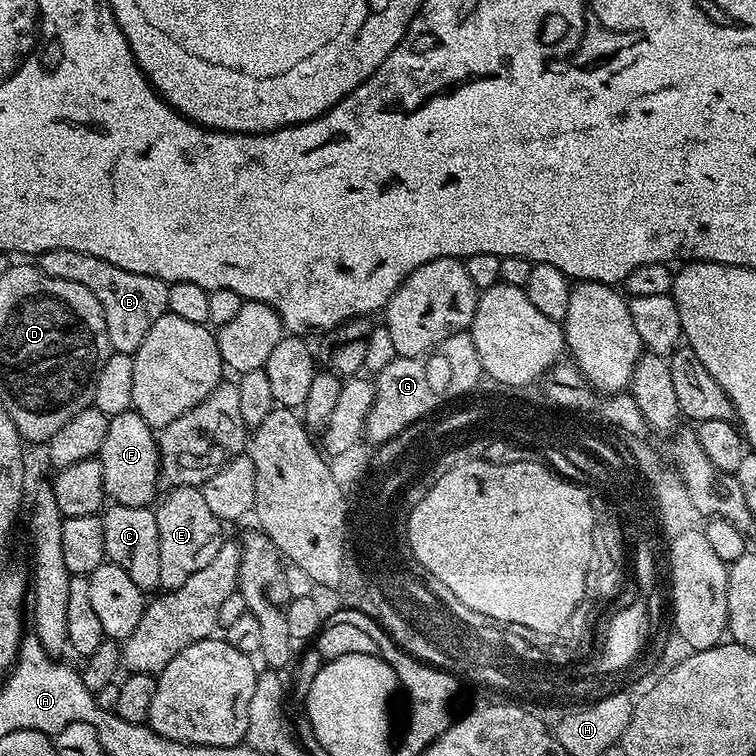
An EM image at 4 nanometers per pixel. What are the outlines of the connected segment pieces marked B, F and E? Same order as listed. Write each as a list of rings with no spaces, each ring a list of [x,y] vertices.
[[[46,250],[38,258],[38,267],[41,272],[50,274],[50,278],[66,278],[66,282],[86,286],[86,290],[98,298],[98,306],[102,306],[106,318],[108,346],[112,352],[135,354],[150,326],[168,311],[169,284],[165,280],[122,270],[122,266],[114,266],[114,262],[94,258],[94,254],[82,254],[82,250]]]
[[[135,410],[123,412],[109,419],[106,439],[102,442],[98,459],[102,466],[104,495],[109,501],[122,506],[147,508],[157,499],[156,487],[161,487],[162,484],[158,436]]]
[[[199,487],[168,488],[165,493],[164,501],[162,501],[162,496],[159,503],[155,505],[154,511],[158,522],[158,555],[162,565],[160,588],[171,590],[182,586],[182,582],[189,580],[197,570],[203,570],[212,561],[214,554],[218,554],[218,550],[224,545],[226,533],[220,529],[223,528],[222,522],[210,511],[210,506],[207,504],[203,491]]]

